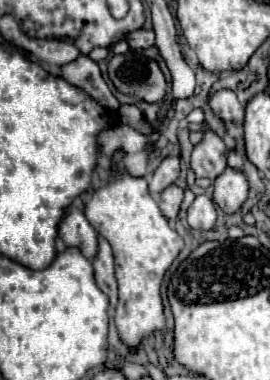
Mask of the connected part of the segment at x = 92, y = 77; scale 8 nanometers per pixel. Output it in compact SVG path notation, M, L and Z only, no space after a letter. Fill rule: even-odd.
M78 56L74 62L62 66L62 78L68 80L70 84L74 84L74 86L86 90L106 110L112 110L112 112L118 110L120 102L114 98L108 84L104 82L98 64L94 60L90 60L88 56Z

